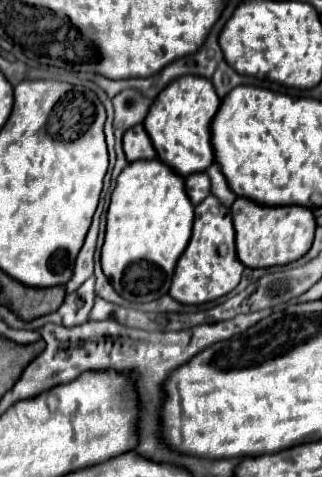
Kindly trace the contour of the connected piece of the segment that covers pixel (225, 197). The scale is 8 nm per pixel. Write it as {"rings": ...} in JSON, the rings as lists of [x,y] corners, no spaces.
{"rings":[[[212,164],[206,172],[208,172],[210,182],[212,182],[212,196],[216,196],[216,198],[226,206],[226,208],[230,208],[232,202],[236,200],[236,194],[228,188],[226,178],[224,178],[224,174],[220,172],[220,168],[218,168],[216,164]]]}

